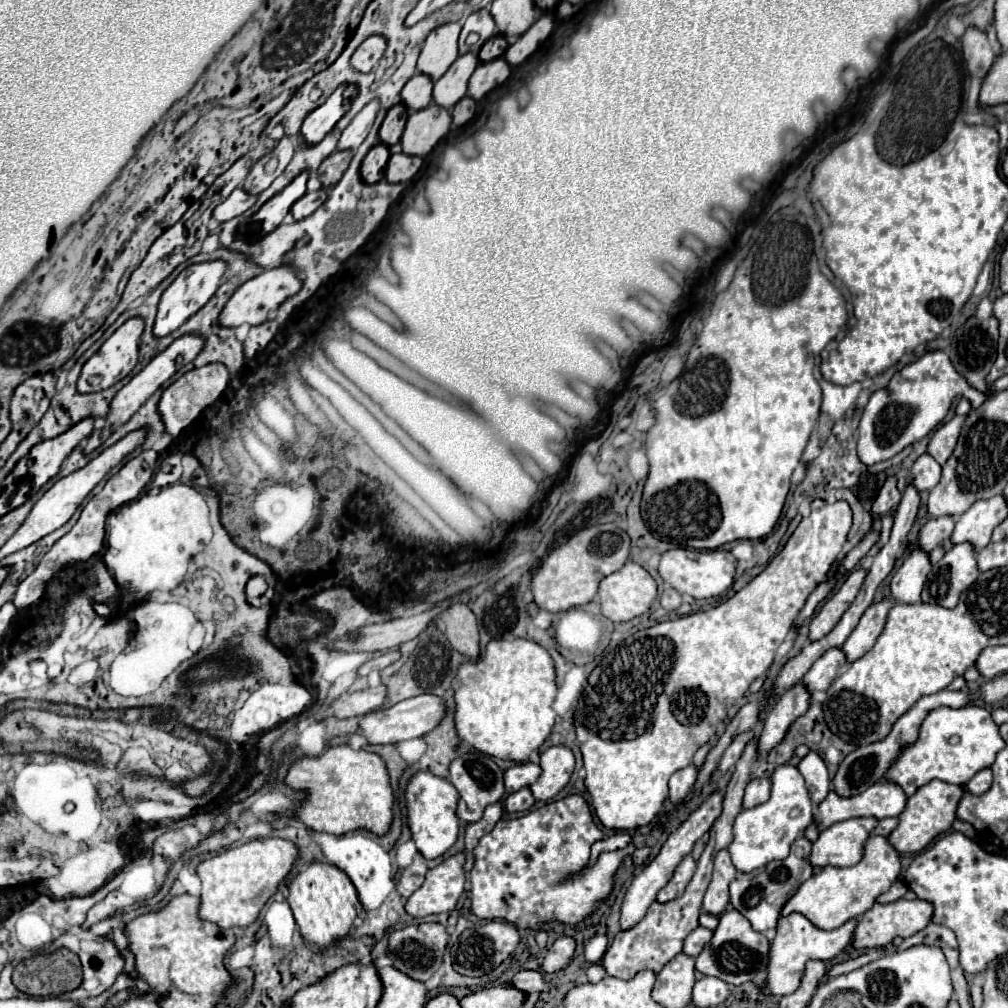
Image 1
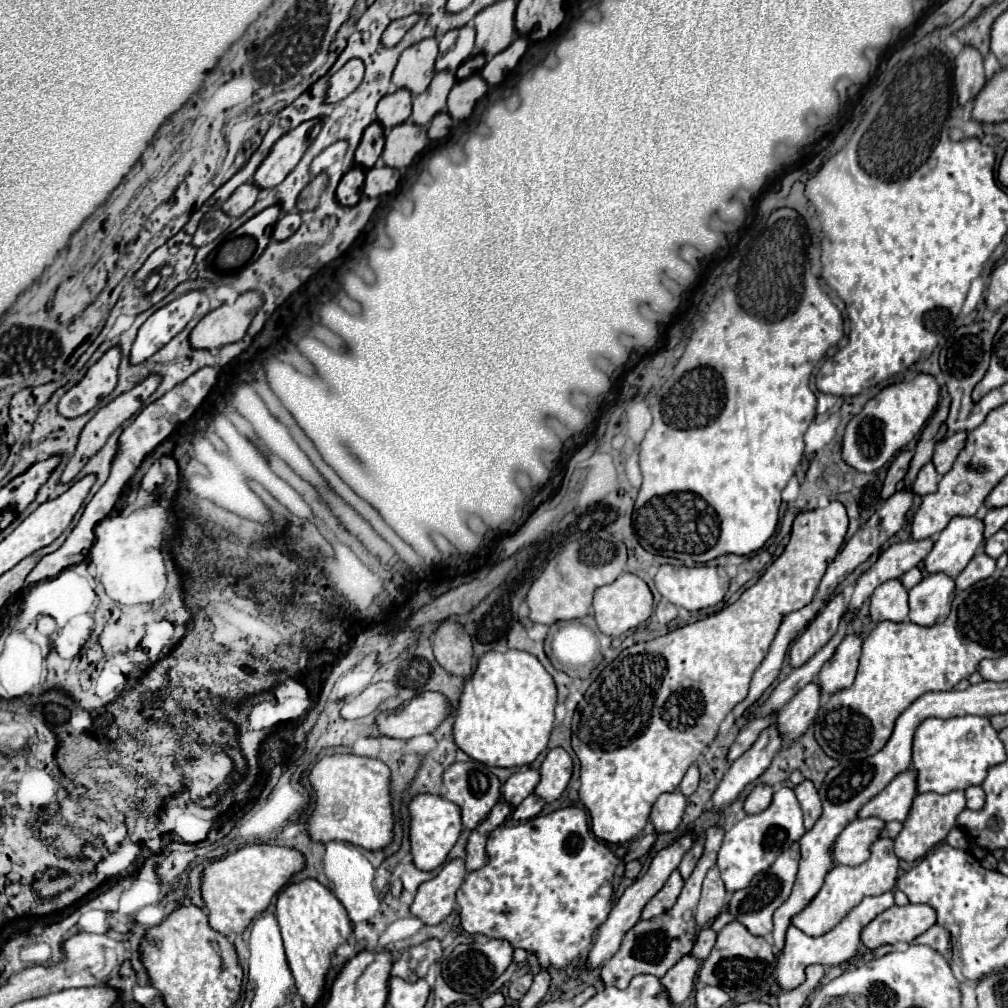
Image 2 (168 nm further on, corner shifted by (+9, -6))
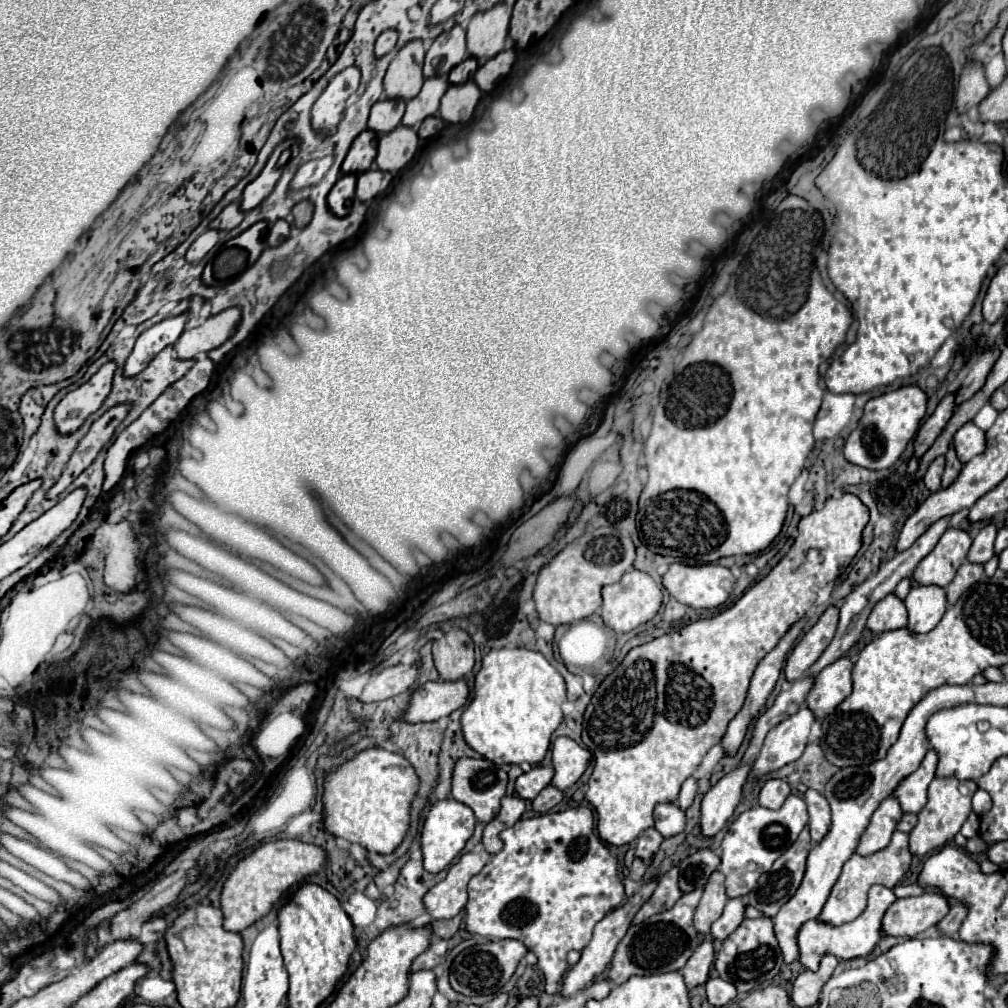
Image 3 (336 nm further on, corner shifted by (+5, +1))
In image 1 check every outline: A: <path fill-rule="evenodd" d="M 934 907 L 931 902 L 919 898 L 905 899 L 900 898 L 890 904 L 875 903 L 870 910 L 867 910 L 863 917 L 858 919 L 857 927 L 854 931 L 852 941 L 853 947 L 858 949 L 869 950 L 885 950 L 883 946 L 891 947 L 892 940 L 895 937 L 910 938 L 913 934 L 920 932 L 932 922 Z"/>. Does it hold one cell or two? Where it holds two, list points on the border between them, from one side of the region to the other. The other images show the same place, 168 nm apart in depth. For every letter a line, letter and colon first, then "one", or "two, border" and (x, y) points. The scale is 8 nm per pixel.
A: one

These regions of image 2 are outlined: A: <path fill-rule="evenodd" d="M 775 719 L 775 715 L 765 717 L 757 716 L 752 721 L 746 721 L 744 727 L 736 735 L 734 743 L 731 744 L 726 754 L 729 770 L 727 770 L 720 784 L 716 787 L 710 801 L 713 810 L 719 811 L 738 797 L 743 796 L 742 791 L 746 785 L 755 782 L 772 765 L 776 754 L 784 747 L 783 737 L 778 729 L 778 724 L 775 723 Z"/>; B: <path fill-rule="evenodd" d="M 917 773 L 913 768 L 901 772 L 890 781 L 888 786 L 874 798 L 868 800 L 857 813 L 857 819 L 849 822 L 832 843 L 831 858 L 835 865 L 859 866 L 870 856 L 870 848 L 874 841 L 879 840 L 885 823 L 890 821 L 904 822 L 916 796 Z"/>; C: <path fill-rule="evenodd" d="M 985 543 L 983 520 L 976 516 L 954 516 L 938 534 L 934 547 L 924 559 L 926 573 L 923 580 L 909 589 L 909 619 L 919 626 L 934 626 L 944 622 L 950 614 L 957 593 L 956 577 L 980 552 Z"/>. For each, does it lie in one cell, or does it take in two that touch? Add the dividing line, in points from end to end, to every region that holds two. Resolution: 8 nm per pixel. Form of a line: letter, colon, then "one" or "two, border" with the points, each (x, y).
A: two, border (774, 723), (770, 723), (749, 747), (729, 765)
B: two, border (857, 819), (874, 816), (884, 823)
C: two, border (926, 572), (943, 571), (954, 578)

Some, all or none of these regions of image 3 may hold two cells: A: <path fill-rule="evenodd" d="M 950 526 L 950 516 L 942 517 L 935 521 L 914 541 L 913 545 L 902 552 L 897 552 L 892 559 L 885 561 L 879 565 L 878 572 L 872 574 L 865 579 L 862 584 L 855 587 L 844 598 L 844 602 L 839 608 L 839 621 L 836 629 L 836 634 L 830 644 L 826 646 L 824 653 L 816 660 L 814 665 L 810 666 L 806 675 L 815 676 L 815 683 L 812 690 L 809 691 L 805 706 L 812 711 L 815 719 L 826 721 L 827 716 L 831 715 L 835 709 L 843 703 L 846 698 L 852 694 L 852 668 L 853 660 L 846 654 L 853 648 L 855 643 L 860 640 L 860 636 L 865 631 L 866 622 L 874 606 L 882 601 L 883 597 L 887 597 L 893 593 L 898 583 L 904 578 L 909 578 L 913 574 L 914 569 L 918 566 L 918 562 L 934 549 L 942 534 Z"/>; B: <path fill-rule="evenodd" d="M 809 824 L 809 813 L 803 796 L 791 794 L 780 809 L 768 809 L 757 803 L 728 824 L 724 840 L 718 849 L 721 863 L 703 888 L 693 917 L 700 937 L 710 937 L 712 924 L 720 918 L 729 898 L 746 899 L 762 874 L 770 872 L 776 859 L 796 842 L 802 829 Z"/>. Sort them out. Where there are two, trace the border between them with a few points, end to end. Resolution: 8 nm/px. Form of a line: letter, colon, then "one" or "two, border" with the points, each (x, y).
A: two, border (845, 655), (828, 664), (815, 676)
B: two, border (717, 871), (719, 870), (724, 877), (725, 893), (729, 897)

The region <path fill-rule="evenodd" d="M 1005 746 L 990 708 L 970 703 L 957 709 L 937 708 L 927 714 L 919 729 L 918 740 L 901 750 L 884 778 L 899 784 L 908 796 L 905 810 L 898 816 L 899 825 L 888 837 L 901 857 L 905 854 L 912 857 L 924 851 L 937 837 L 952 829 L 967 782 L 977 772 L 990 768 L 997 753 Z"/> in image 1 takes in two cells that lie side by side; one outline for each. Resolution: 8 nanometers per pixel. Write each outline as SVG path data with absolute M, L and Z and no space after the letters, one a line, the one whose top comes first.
M972 703L957 709L937 708L923 719L918 740L901 750L884 779L899 784L908 797L932 780L966 786L977 772L994 764L997 753L1005 746L999 725L991 717L990 708L985 709Z
M932 780L925 786L921 786L908 797L907 805L899 817L899 825L889 834L888 840L901 857L910 854L909 857L924 851L937 837L952 829L953 821L957 819L957 810L960 800L965 795L964 785L947 784L939 780Z

